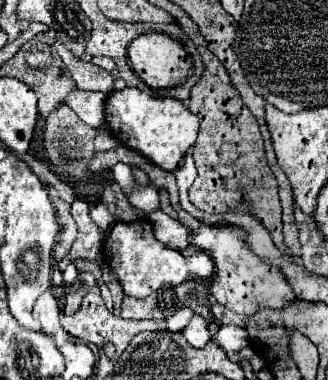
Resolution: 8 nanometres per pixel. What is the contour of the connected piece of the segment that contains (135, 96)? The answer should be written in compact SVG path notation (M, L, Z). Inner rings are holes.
M136 87L112 91L106 97L106 125L112 135L126 147L140 151L164 171L176 171L186 151L194 145L198 133L198 117L178 99L152 97Z

